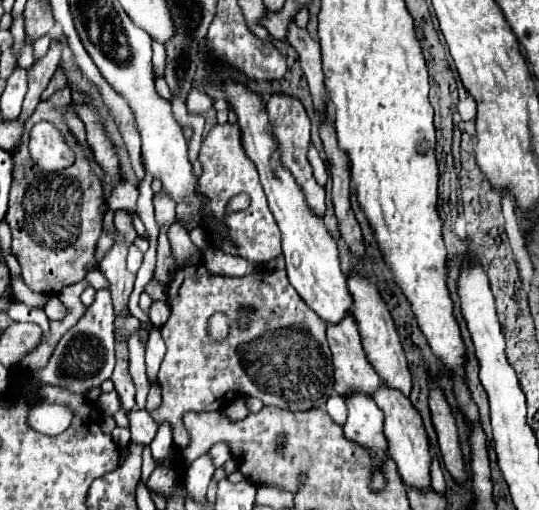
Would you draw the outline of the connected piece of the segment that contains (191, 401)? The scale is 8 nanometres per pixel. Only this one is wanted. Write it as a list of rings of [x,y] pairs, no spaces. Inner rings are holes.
[[[173,223],[167,231],[171,243],[171,255],[175,259],[175,275],[167,285],[167,301],[171,307],[171,315],[167,323],[161,327],[161,335],[167,345],[165,359],[161,363],[157,383],[161,385],[163,403],[151,415],[161,421],[169,421],[173,425],[173,443],[175,447],[183,449],[187,445],[187,431],[183,427],[183,413],[185,411],[217,411],[225,409],[231,403],[231,397],[237,395],[251,395],[259,397],[265,405],[275,405],[281,409],[313,409],[325,407],[333,391],[333,365],[331,365],[331,351],[325,339],[325,321],[315,315],[307,307],[307,303],[297,295],[291,287],[285,271],[255,271],[245,277],[223,277],[211,275],[205,265],[197,259],[199,249],[189,239],[189,233],[179,225]],[[243,309],[251,309],[251,313],[243,313]],[[223,311],[229,315],[231,321],[249,321],[243,327],[233,327],[229,339],[223,343],[213,343],[207,339],[207,319]]]

